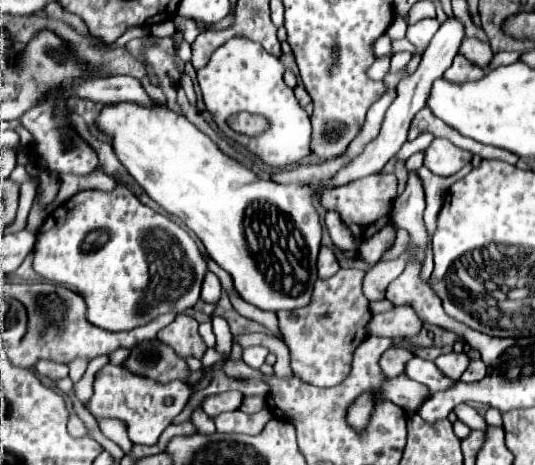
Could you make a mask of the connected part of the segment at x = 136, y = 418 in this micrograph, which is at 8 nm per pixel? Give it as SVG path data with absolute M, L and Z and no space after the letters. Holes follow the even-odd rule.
M108 364L104 366L94 380L94 394L88 402L88 410L92 416L108 416L108 418L120 418L128 426L128 436L136 444L156 444L160 434L166 426L170 426L172 418L178 416L188 402L188 386L184 388L184 382L172 380L168 384L152 382L150 378L140 378L124 366ZM166 396L174 396L174 404L166 405Z

